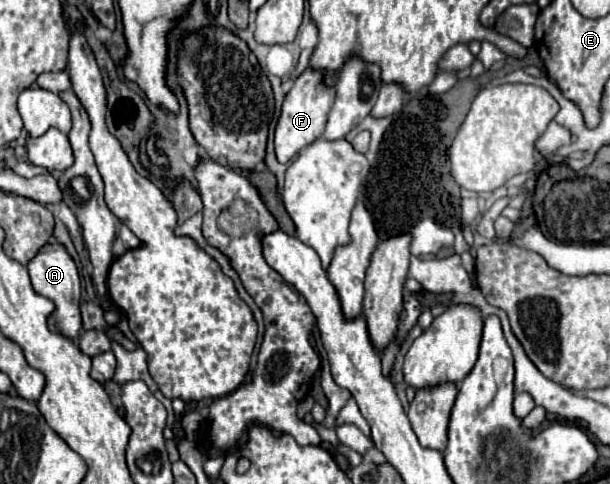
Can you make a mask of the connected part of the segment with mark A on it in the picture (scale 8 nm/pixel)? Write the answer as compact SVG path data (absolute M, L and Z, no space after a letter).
M47 242L45 246L39 248L39 252L31 258L31 262L27 264L29 276L31 276L31 284L33 290L37 294L43 294L47 298L51 298L55 302L55 312L51 314L51 328L69 336L69 338L77 338L79 330L81 330L81 314L79 314L79 296L81 296L81 286L79 286L79 274L77 274L77 266L73 262L73 258L69 256L67 248L59 242Z

